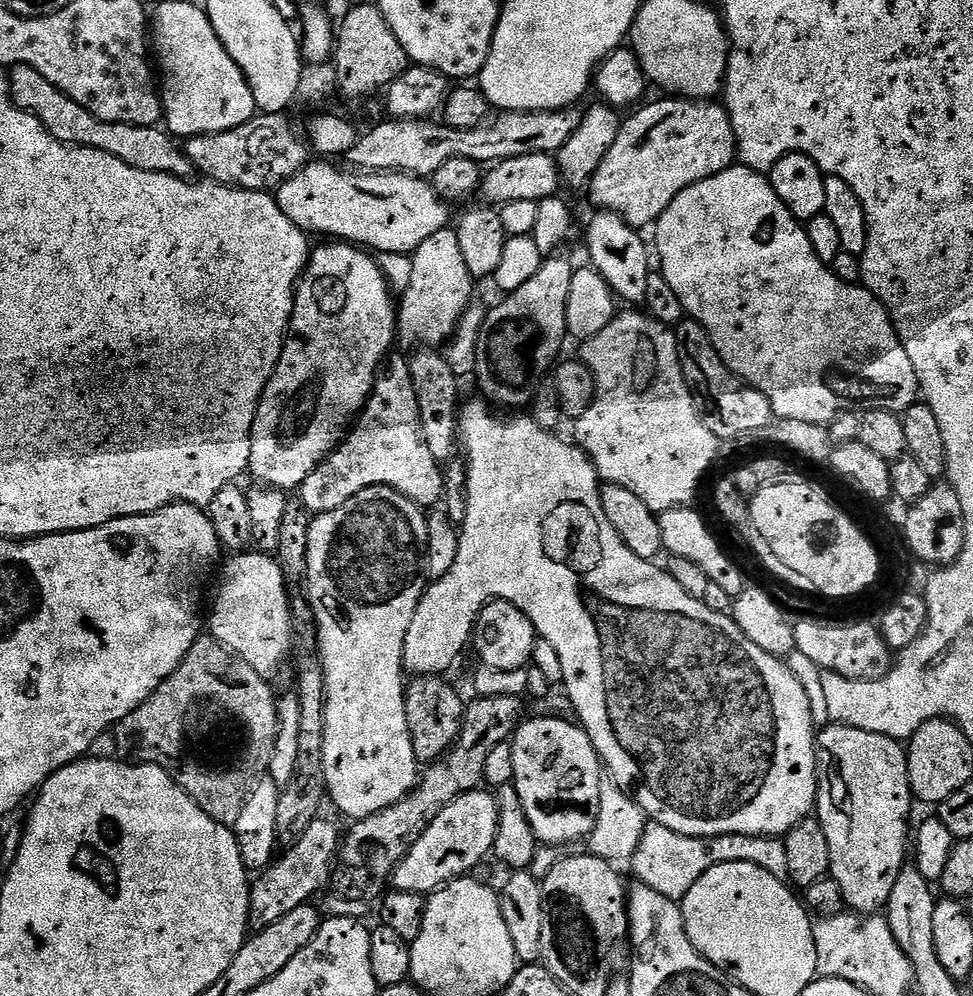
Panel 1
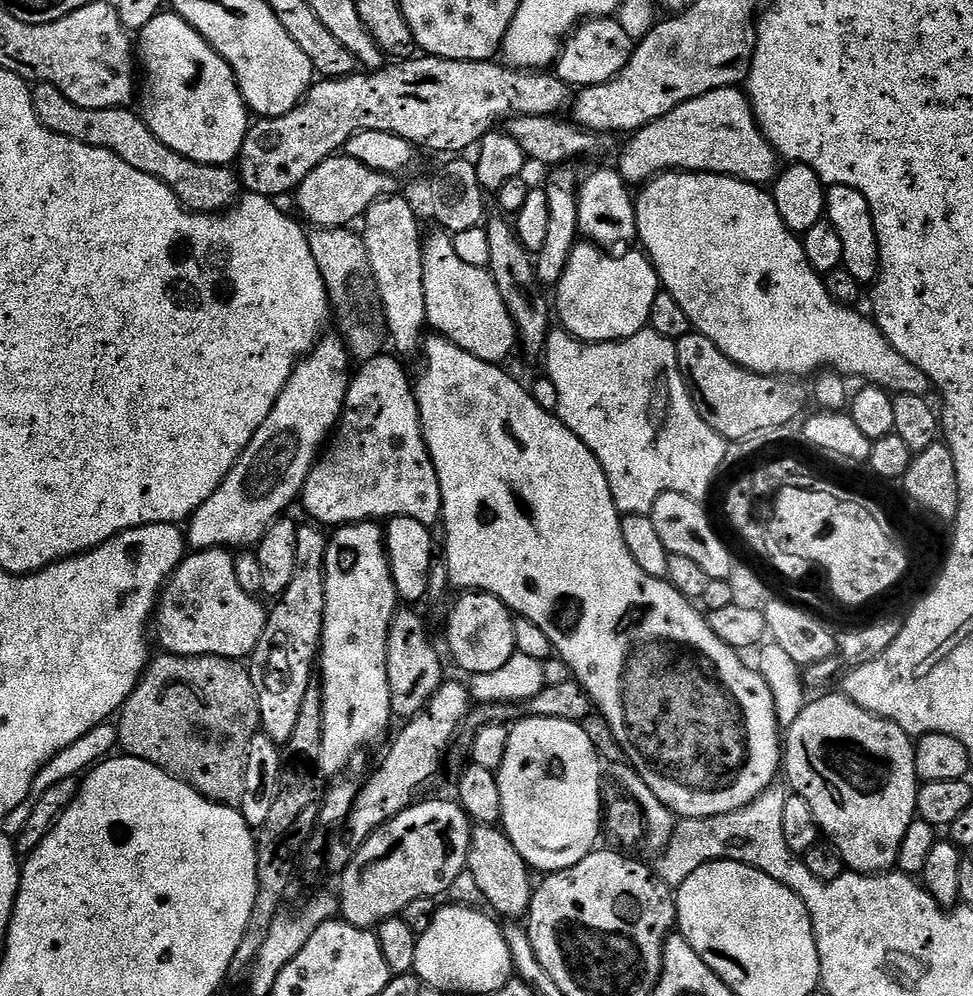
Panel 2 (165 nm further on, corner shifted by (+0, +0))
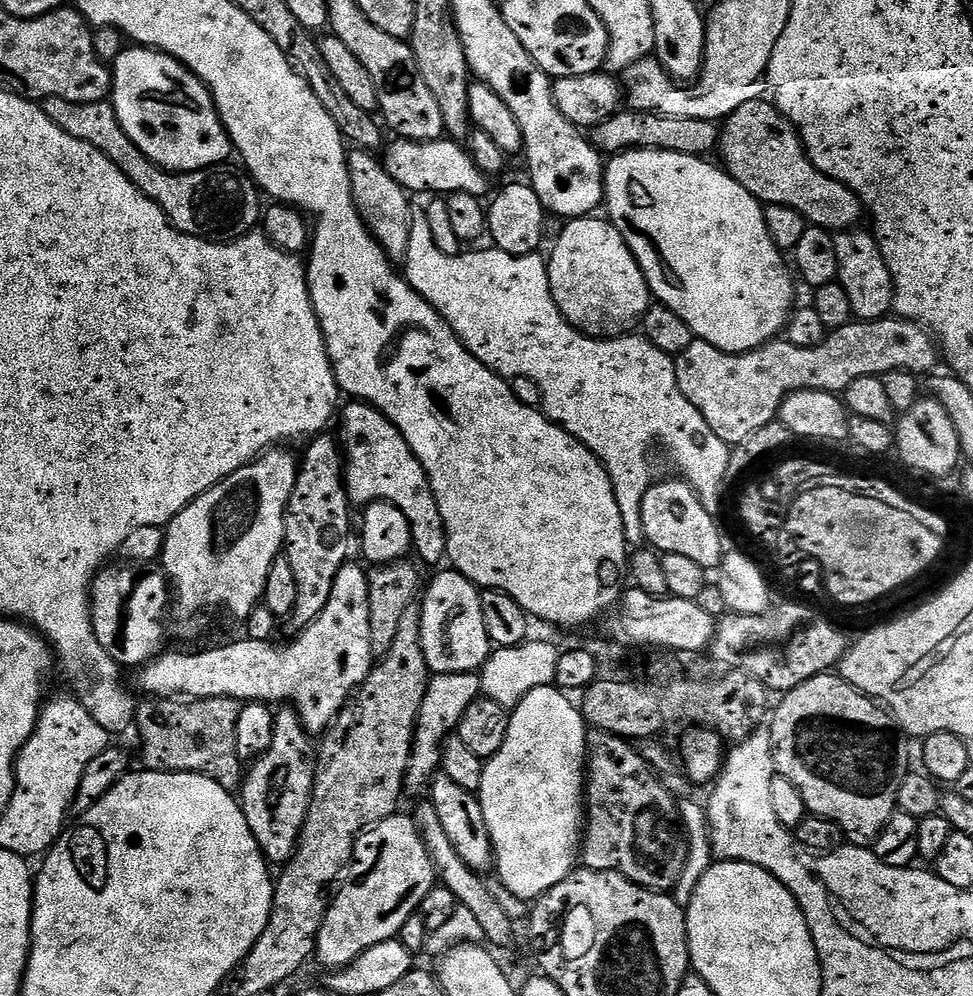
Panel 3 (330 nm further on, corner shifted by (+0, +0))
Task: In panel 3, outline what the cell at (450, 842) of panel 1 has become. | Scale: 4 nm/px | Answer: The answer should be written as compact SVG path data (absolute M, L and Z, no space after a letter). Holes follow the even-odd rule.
M397 814L378 822L357 838L352 863L331 897L316 939L318 960L320 956L328 970L345 968L370 946L397 939L402 926L419 913L422 898L437 883L436 867L415 819Z

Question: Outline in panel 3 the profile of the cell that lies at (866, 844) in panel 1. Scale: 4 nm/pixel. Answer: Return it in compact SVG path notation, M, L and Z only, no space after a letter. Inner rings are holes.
M825 674L810 678L810 682L802 682L802 686L783 693L781 700L784 701L782 701L777 708L775 705L774 711L770 716L770 724L772 720L770 747L776 759L777 773L786 778L790 778L790 782L794 782L794 786L798 786L798 794L802 794L802 802L806 802L806 806L811 815L830 818L834 822L838 822L838 826L842 826L842 830L844 831L844 839L849 845L875 845L878 834L882 834L886 822L890 822L892 815L898 811L896 806L898 802L898 789L902 786L902 778L906 778L910 769L913 767L912 752L908 749L910 740L904 729L896 723L896 717L892 715L891 711L885 710L877 701L873 700L872 697L864 695L863 692L859 692L857 688L852 687L852 685L845 684L839 674Z

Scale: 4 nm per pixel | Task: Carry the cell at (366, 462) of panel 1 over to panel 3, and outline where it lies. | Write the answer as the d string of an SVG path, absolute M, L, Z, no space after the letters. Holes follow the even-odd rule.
M348 402L343 405L342 416L343 412L344 425L338 431L338 439L344 454L344 488L349 501L356 506L367 506L385 500L398 506L398 510L406 514L406 522L410 522L415 555L420 555L428 564L443 561L448 555L446 526L430 478L398 426L372 404Z

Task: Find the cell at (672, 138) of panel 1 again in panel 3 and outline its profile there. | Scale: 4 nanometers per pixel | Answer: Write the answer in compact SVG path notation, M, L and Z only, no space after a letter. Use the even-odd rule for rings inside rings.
M752 99L741 100L719 129L718 155L724 159L723 167L763 205L790 206L798 210L811 227L827 228L833 234L855 229L860 215L863 217L866 212L859 198L842 182L816 169L804 149L800 133L775 104L767 99Z

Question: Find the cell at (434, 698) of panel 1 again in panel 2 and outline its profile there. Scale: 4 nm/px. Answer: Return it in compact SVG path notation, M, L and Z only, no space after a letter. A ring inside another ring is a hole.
M404 606L397 611L390 626L390 634L386 642L386 678L390 686L390 702L393 713L397 717L401 716L401 721L407 722L419 712L423 712L425 706L430 702L430 698L446 682L444 676L444 664L440 661L440 656L436 653L436 648L432 645L432 640L428 637L428 628L424 625L424 620L416 612L411 612L411 607Z

